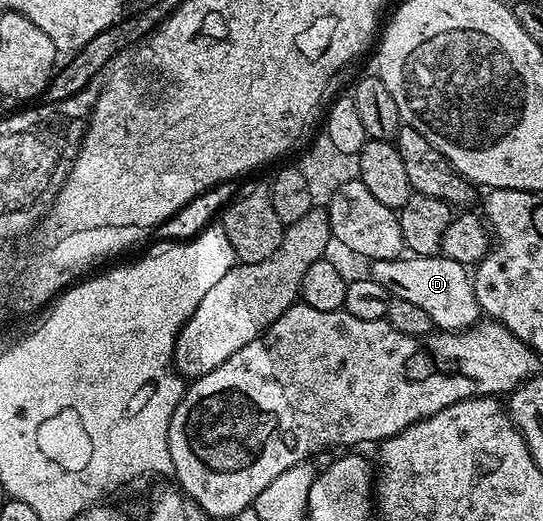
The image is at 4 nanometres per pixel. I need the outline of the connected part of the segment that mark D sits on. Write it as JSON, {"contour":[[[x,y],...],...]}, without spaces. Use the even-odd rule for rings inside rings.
{"contour":[[[404,254],[396,260],[372,260],[370,279],[381,282],[392,298],[413,302],[429,314],[432,325],[440,332],[464,332],[479,323],[481,313],[475,282],[468,265],[453,262],[453,258],[436,254],[417,256]]]}

